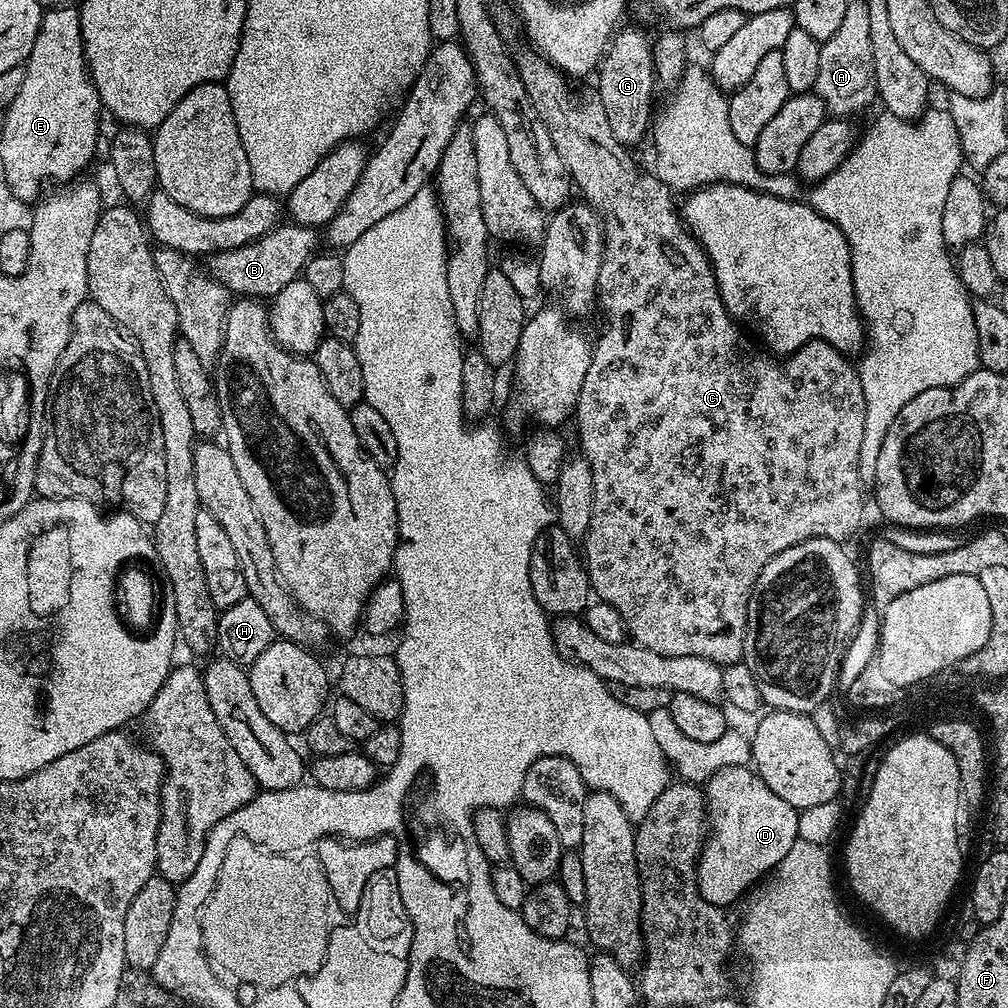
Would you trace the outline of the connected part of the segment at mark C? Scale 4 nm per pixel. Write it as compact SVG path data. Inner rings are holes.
M535 50L527 51L520 53L517 51L514 56L516 68L520 72L522 82L526 86L526 94L530 94L530 102L534 102L534 110L538 110L542 122L546 122L546 130L550 130L550 139L554 142L554 150L558 150L558 154L562 154L562 162L566 162L566 170L572 175L573 185L578 189L579 195L581 192L584 195L581 197L600 213L600 218L604 225L604 253L602 254L600 273L596 279L598 308L599 311L604 311L604 329L601 330L600 337L595 337L590 370L586 370L584 375L582 390L578 394L578 402L576 403L576 411L574 413L576 432L580 435L581 450L579 451L582 453L583 458L587 460L590 470L593 471L593 514L590 517L589 530L582 539L582 563L588 573L591 591L594 593L596 600L604 600L610 606L614 606L614 610L618 610L618 614L624 619L624 624L628 627L628 636L631 643L640 644L646 650L654 650L658 654L666 654L667 656L697 656L698 658L706 658L721 666L741 663L744 654L750 594L752 593L754 582L758 582L758 574L762 574L766 562L770 562L770 558L782 554L782 550L790 550L790 546L798 546L798 542L806 542L810 538L830 538L831 540L839 540L841 542L847 541L847 536L854 535L859 530L860 523L864 520L864 492L866 492L866 485L860 481L860 475L858 474L858 450L862 450L862 434L866 430L866 398L862 394L862 382L860 381L857 365L853 361L851 364L848 361L851 359L845 353L839 352L838 349L830 346L824 340L806 342L797 352L791 352L789 356L783 358L777 358L764 350L756 352L755 346L740 333L741 325L733 320L732 315L726 310L716 285L712 263L708 261L708 256L704 253L704 247L689 232L687 224L684 223L681 213L678 211L678 204L672 201L674 199L672 189L667 188L649 169L647 172L646 169L639 168L636 165L635 158L628 153L631 151L622 142L618 142L618 138L614 138L614 130L610 130L610 122L606 118L606 110L602 110L602 102L599 98L592 95L584 96L581 100L575 100L576 92L568 85L571 84L569 77L565 76L559 68L555 68L539 52Z

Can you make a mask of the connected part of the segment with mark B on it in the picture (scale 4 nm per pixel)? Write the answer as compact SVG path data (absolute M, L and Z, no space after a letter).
M284 222L273 232L267 232L265 236L246 246L213 252L207 257L206 270L223 288L237 297L271 298L278 294L278 290L290 286L290 282L301 279L306 262L318 251L316 236L317 229Z

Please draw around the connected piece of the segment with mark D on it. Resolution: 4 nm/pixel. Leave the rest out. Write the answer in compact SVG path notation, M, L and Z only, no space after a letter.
M748 766L718 770L706 781L702 791L708 805L709 829L696 862L698 890L706 902L729 906L755 880L763 881L782 858L786 858L794 842L800 839L800 812L790 806L790 802L782 802L782 798Z

